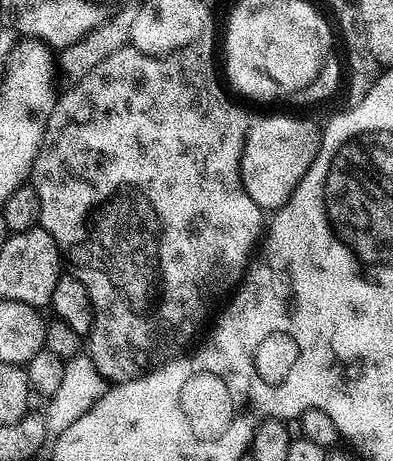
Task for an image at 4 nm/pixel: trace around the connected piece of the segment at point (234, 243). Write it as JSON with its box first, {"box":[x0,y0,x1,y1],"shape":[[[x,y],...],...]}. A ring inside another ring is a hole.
{"box":[30,43,266,379],"shape":[[[193,43],[169,53],[143,53],[131,47],[114,51],[110,59],[102,59],[94,71],[75,82],[57,96],[55,105],[44,121],[44,138],[32,164],[30,184],[40,204],[39,228],[46,230],[60,248],[63,260],[72,264],[71,276],[77,277],[86,289],[92,304],[92,330],[86,335],[86,355],[105,379],[124,379],[147,366],[152,352],[167,333],[184,325],[195,313],[208,309],[216,300],[227,298],[244,280],[254,250],[266,229],[266,213],[246,195],[240,178],[240,159],[248,134],[250,116],[224,94],[225,86],[212,61]]]}

